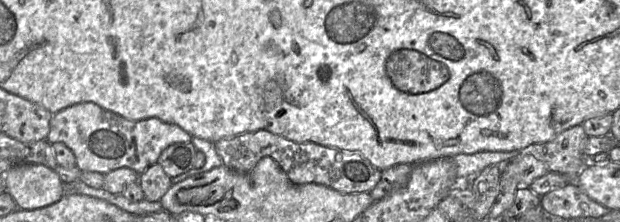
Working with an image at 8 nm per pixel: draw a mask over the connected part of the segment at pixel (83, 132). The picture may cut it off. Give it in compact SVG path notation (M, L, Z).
M93 102L74 104L55 113L46 138L50 144L62 142L70 148L81 171L104 175L123 167L141 175L157 163L164 149L175 143L190 142L191 139L189 133L175 124L165 123L158 118L140 121L125 119Z

